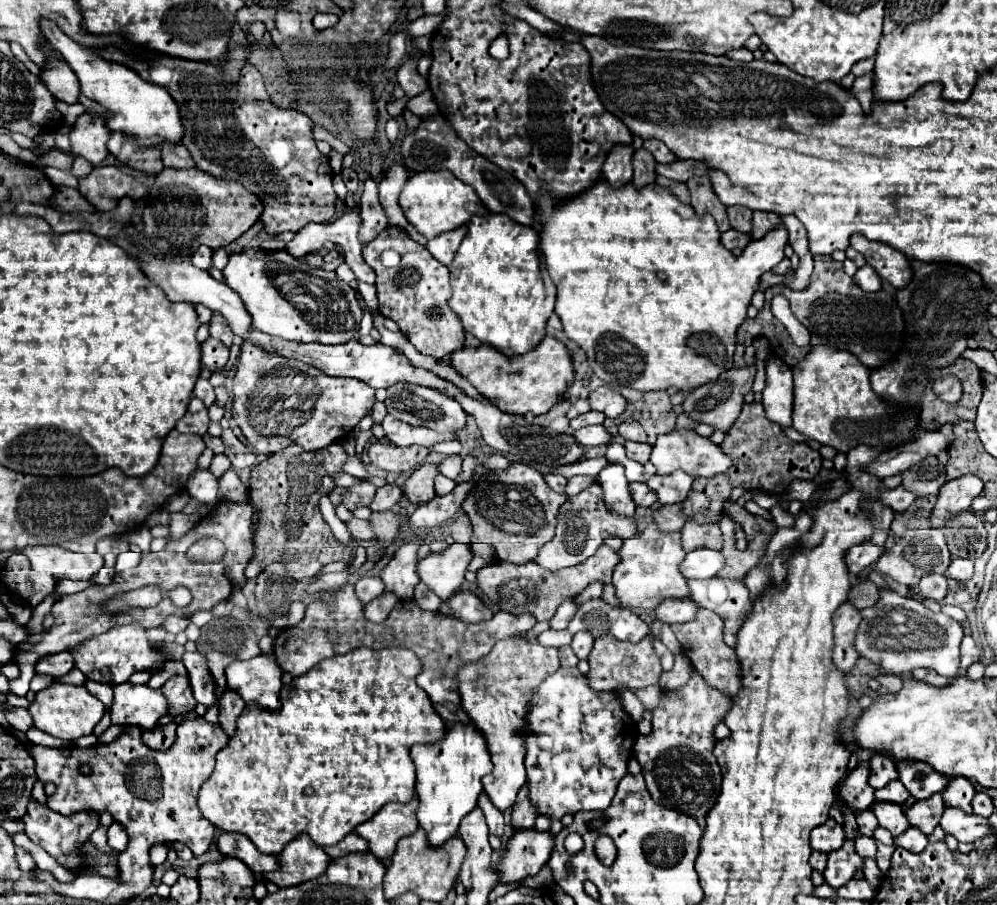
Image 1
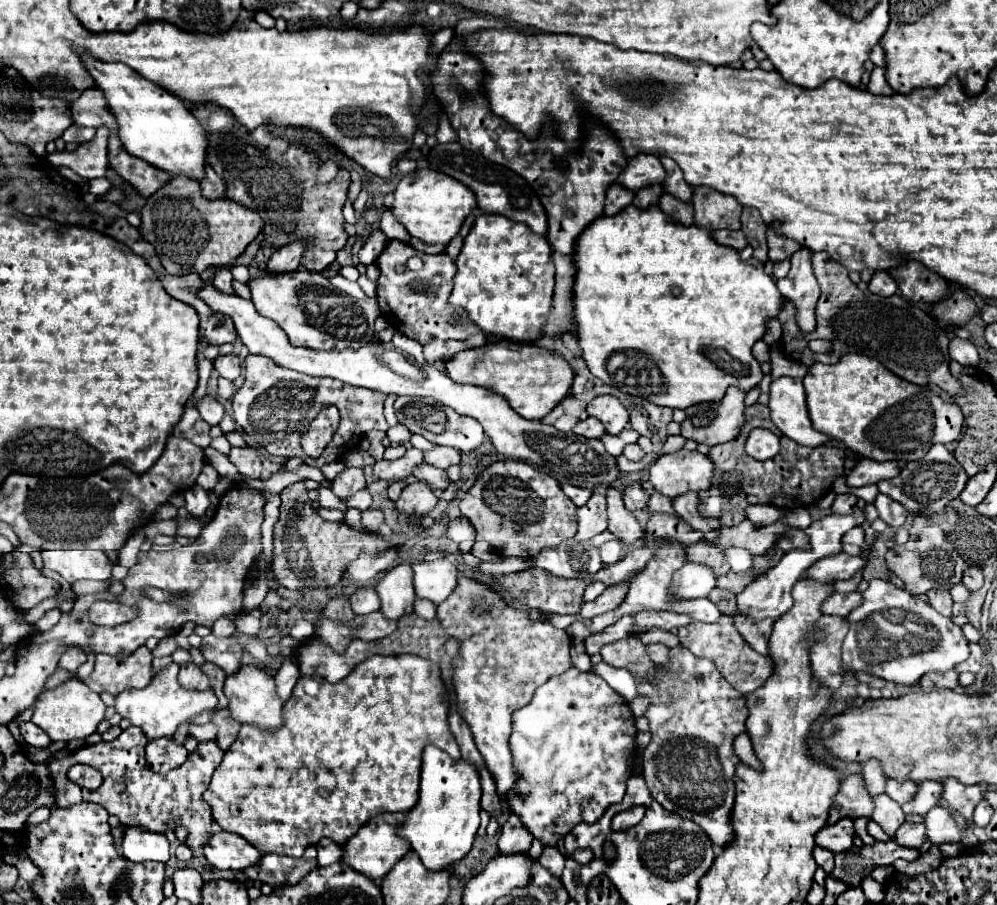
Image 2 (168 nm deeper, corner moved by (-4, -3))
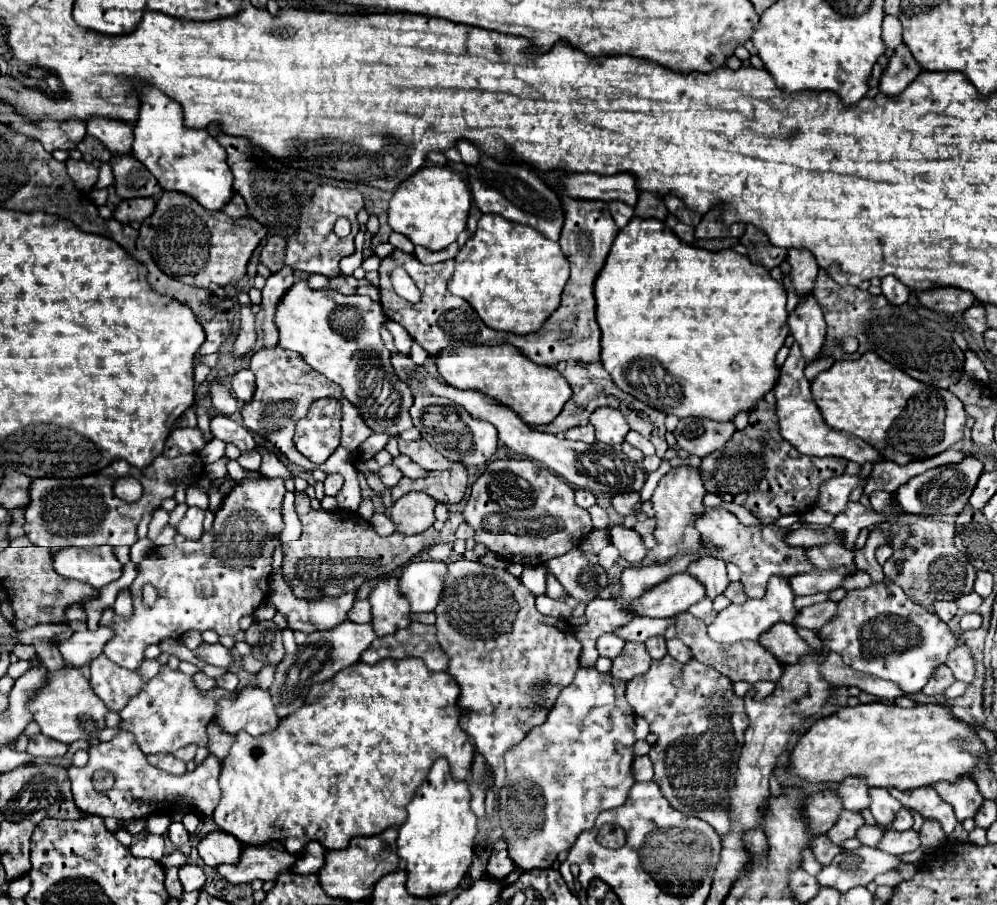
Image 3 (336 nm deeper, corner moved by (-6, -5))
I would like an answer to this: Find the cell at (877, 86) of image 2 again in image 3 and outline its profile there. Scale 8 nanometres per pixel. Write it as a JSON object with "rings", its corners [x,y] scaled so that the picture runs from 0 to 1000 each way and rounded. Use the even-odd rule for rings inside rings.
{"rings":[[[902,49],[898,53],[898,60],[890,73],[890,77],[884,84],[882,99],[886,104],[900,104],[902,99],[910,97],[910,93],[924,80],[924,73],[914,62],[912,53],[908,49]]]}

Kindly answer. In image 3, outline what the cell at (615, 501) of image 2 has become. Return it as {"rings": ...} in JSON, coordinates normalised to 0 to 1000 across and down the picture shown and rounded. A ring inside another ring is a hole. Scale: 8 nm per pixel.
{"rings":[[[617,581],[611,586],[611,590],[613,601],[621,608],[625,619],[629,619],[633,625],[641,625],[645,621],[645,617],[649,614],[649,606],[645,603],[645,597],[639,588],[635,588],[633,583]]]}

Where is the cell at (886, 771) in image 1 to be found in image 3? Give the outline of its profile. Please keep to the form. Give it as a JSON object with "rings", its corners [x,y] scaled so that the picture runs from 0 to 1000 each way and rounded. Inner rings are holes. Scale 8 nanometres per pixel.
{"rings":[[[856,857],[848,860],[838,875],[850,895],[864,897],[872,891],[872,871],[868,871],[868,862],[860,862]]]}

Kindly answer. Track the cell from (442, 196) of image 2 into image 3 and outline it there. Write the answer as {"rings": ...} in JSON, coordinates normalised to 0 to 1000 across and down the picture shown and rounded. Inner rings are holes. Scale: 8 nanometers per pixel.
{"rings":[[[426,183],[396,210],[390,223],[390,250],[394,256],[406,259],[416,272],[438,278],[454,270],[460,256],[466,254],[470,230],[472,212],[460,192],[446,183]]]}

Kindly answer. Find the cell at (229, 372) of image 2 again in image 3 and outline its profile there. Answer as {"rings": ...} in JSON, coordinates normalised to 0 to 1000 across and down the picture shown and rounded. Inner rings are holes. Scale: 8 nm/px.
{"rings":[[[242,409],[234,415],[234,433],[236,433],[236,440],[242,442],[244,446],[248,446],[252,440],[254,440],[254,433],[256,433],[256,415],[252,409]]]}

